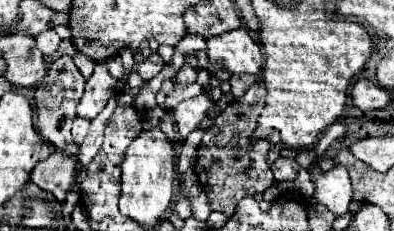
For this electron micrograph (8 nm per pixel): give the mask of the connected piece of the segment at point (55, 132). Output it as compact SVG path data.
M61 55L49 63L49 69L47 69L47 75L43 77L43 83L37 85L37 89L35 89L39 133L43 135L43 139L47 143L55 145L57 149L61 149L67 155L77 155L77 149L79 149L79 147L75 147L73 137L71 137L71 121L75 119L75 109L77 109L77 103L83 95L83 87L85 87L85 77L75 67L73 59L69 55Z

